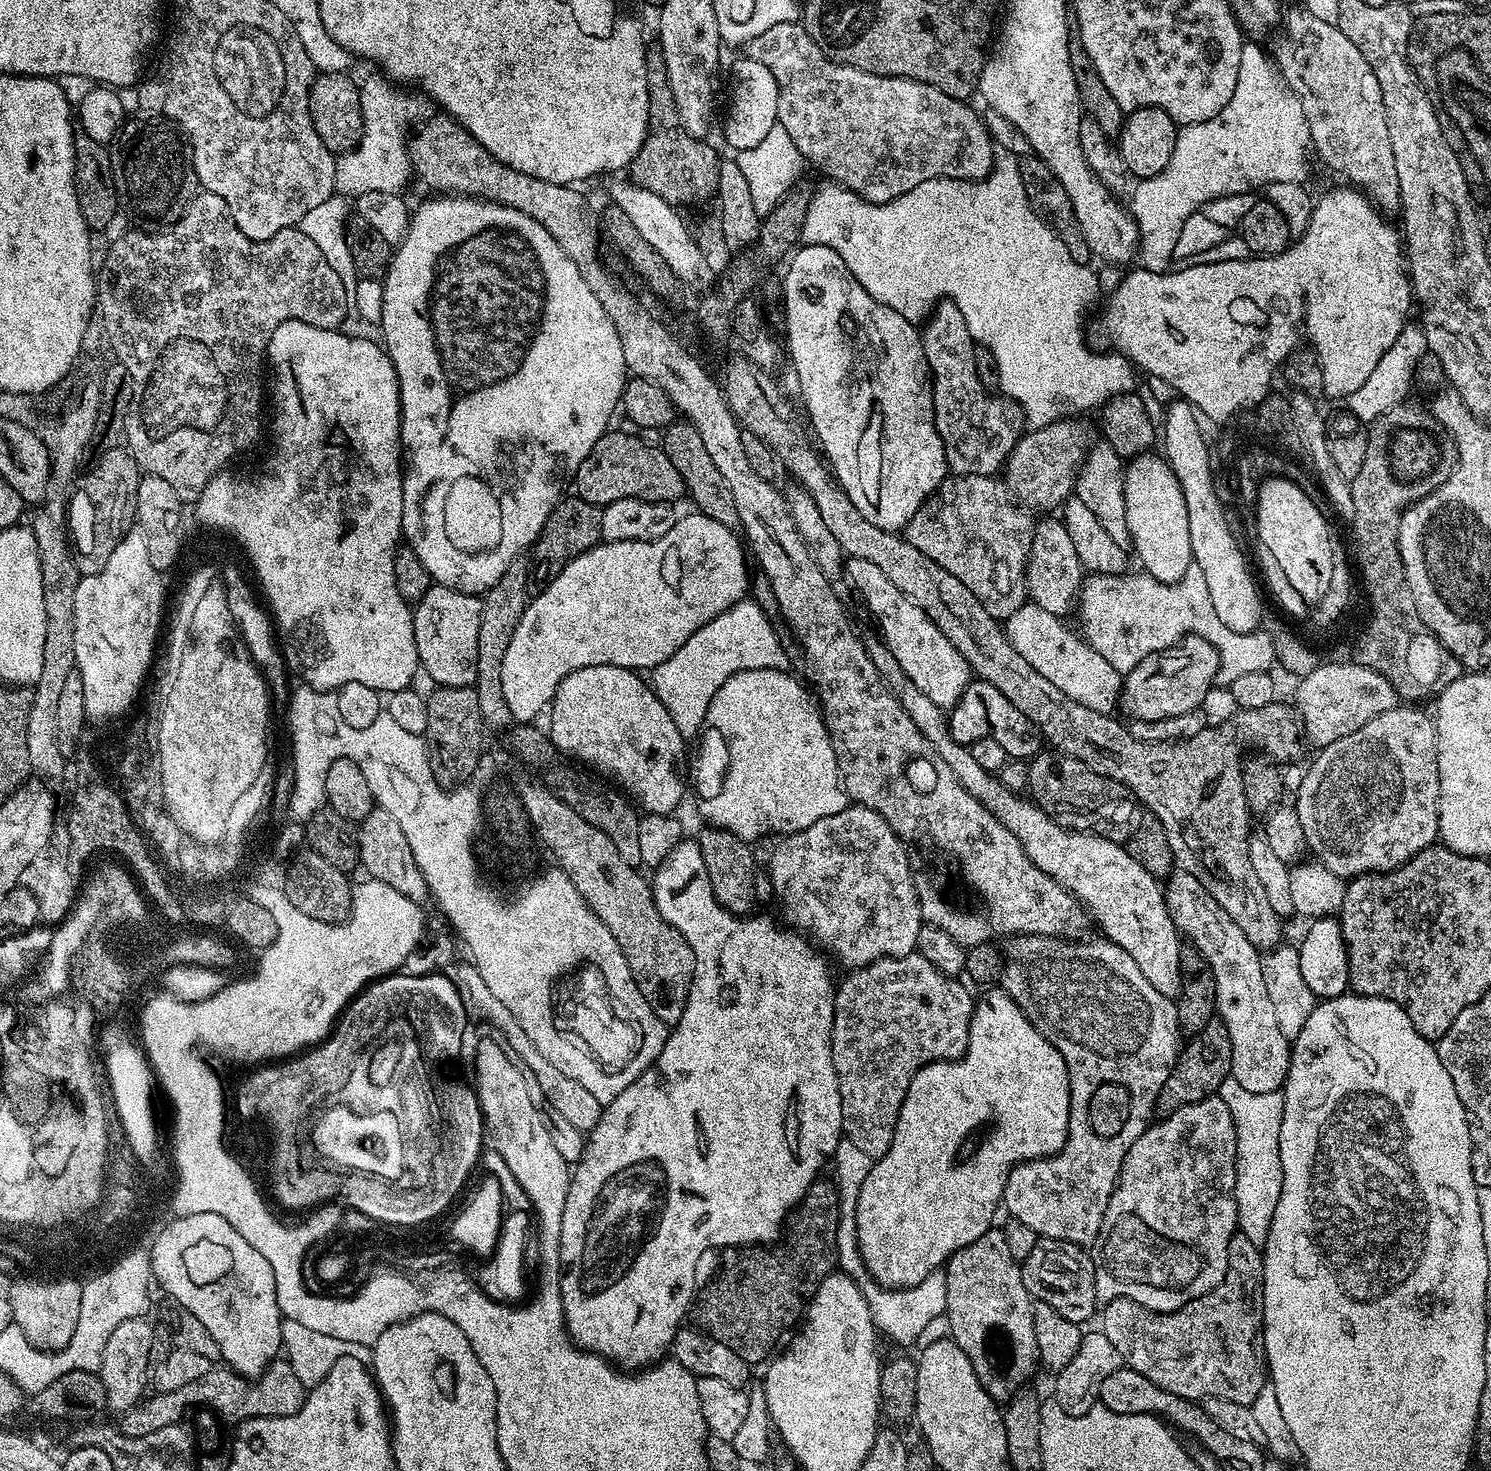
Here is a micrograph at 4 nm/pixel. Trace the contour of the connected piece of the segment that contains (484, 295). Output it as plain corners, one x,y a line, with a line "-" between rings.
440,194
435,198
437,200
426,201
420,209
417,210
416,208
411,213
411,227
405,236
401,238
400,243
395,245
388,272
382,278
384,282
382,318
380,319
382,329
384,328
382,344
389,358
394,362
394,370
398,374
398,386
400,387
400,443
406,453
406,467
403,469
402,522
404,523
404,531
402,536
412,547
414,554
418,554
422,566
426,566
426,570
432,575
435,583
450,586
454,590
483,594
490,590
490,586
494,586
494,582
498,582
498,578
502,578
502,574
506,574
506,570
521,554
527,553
535,544
542,526
546,526
546,518
550,518
550,514
556,509
557,504
565,495
564,483
567,480
569,483
575,477
578,466
582,466
586,454
590,454
590,450
594,450
594,442
598,442
598,438
602,438
604,433
609,431
611,424
608,423
611,422
612,415
618,412
622,404
626,369
622,358
622,342
618,342
618,330
614,330
614,322
610,322
602,302
598,302
598,298
594,298
590,286
586,286
578,266
574,266
574,262
566,254
566,250
562,250
562,246
558,246
558,242
554,242
550,230
546,230
546,226
542,226
542,222
530,218
530,214
524,214
522,210
514,210
510,206
495,204
489,200
477,200
474,196

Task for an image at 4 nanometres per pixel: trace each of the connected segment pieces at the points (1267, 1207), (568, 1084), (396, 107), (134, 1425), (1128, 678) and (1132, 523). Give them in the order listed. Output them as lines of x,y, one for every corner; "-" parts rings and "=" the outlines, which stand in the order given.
1230,1075
1222,1082
1218,1095
1230,1106
1230,1118
1236,1131
1236,1227
1239,1235
1262,1246
1270,1234
1278,1198
1282,1198
1282,1154
1278,1150
1278,1134
1282,1130
1284,1094
1283,1091
1250,1094
1250,1090
1238,1086
=
467,965
454,975
454,982
463,998
464,1011
468,1013
469,1019
484,1020
494,1026
501,1034
499,1037
503,1040
505,1047
514,1050
514,1054
518,1054
522,1061
530,1068
531,1073
538,1078
538,1083
542,1086
542,1091
546,1094
547,1101
555,1107
575,1127
583,1134
592,1131
592,1128
598,1122
602,1105
598,1098
594,1098
594,1094
590,1094
590,1090
586,1090
586,1086
578,1086
578,1082
574,1082
574,1078
566,1078
566,1074
562,1074
562,1070
558,1070
554,1066
550,1066
550,1062
546,1062
543,1054
538,1054
538,1046
534,1046
534,1042
530,1042
530,1038
526,1038
526,1034
522,1030
522,1026
516,1018
511,1014
510,1010
503,1006
502,1002
495,998
490,988
486,986
485,980
477,971
475,965
=
383,74
359,81
362,110
362,138
349,152
336,156
336,192
357,198
367,191
403,193
408,179
413,179
412,160
408,157
408,123
419,116
437,115
436,103
419,90
405,90
=
287,1358
271,1360
264,1373
255,1378
239,1376
227,1366
214,1366
209,1372
202,1374
202,1378
189,1382
179,1390
156,1392
152,1397
149,1395
141,1399
140,1403
119,1413
118,1427
127,1436
150,1434
153,1430
162,1430
162,1426
181,1423
185,1419
184,1411
187,1408
210,1411
216,1415
217,1421
229,1424
228,1426
235,1426
250,1418
282,1418
294,1415
304,1405
305,1395
306,1387
=
1185,636
1180,643
1142,658
1123,677
1119,707
1124,707
1132,720
1145,722
1163,722
1166,718
1178,718
1178,714
1197,711
1216,684
1219,665
1218,650
1206,638
=
1141,454
1127,461
1124,469
1124,497
1126,498
1126,526
1132,535
1132,548
1140,559
1145,573
1167,584
1183,580
1194,561
1190,546
1190,522
1186,518
1186,498
1178,486
1178,478
1163,455

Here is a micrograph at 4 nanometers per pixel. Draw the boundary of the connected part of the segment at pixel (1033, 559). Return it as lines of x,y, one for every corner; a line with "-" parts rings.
1042,519
1036,525
1033,536
1033,544
1028,556
1028,564
1025,566
1025,582
1028,584
1027,599
1038,605
1042,610
1050,610
1050,614
1064,618
1067,612
1073,611
1078,600
1078,593
1086,571
1080,564
1078,553
1063,519

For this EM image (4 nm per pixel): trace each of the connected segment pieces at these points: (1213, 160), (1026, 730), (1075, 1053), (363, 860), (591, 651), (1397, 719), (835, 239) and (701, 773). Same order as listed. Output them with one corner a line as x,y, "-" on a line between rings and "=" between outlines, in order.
1239,64
1238,86
1234,86
1234,98
1230,98
1230,102
1226,102
1226,106
1222,106
1222,110
1218,110
1218,114
1214,114
1214,118
1210,118
1206,122
1183,125
1177,131
1176,141
1174,142
1174,154
1170,154
1170,162
1166,166
1166,170
1162,170
1157,176
1151,176
1139,181
1135,185
1137,188
1134,189
1135,187
1133,187
1131,189
1131,192
1133,192
1130,211
1140,231
1139,263
1147,272
1169,271
1174,259
1174,245
1178,242
1178,234
1182,230
1182,222
1186,222
1186,218
1190,218
1190,214
1201,211
1204,204
1212,199
1222,198
1224,195
1242,194
1249,191
1249,189
1260,190
1274,182
1298,182
1299,184
1304,184
1308,176
1308,152
1310,156
1311,148
1312,135
1310,134
1310,126
1306,122
1306,114
1302,110
1302,102
1298,102
1298,98
1288,89
1287,84
1283,84
1280,88
1268,88
1268,76
1260,76
1260,72
1244,72
1244,64
=
976,678
966,686
962,698
950,709
947,717
948,729
952,737
960,744
975,745
975,740
984,740
988,732
992,740
1002,751
1016,762
1024,762
1036,755
1042,748
1042,737
1036,724
998,690
998,686
990,686
990,682
=
1016,934
1011,937
1012,944
1003,945
1002,948
1005,958
1002,977
1004,993
1010,998
1014,998
1014,1002
1024,1011
1026,1018
1030,1018
1030,1022
1040,1031
1042,1038
1049,1040
1054,1046
1054,1050
1058,1050
1058,1054
1062,1054
1062,1058
1066,1062
1066,1070
1070,1074
1070,1122
1068,1123
1068,1137
1062,1150
1055,1152
1052,1156
1044,1156
1040,1160
1030,1160
1016,1167
1010,1174
1010,1178
1006,1178
1002,1208
1005,1213
1008,1211
1007,1215
1011,1219
1022,1222
1025,1226
1030,1226
1030,1230
1034,1230
1037,1237
1045,1240
1061,1240
1081,1246
1095,1245
1102,1226
1102,1218
1106,1214
1106,1206
1110,1202
1112,1191
1116,1189
1116,1183
1120,1180
1122,1162
1126,1158
1130,1146
1134,1146
1134,1142
1138,1142
1141,1134
1146,1131
1149,1124
1153,1123
1154,1115
1152,1116
1152,1112
1157,1111
1156,1103
1160,1097
1160,1091
1162,1086
1166,1086
1166,1078
1170,1078
1172,1068
1180,1058
1182,1047
1182,1033
1178,1022
1176,1000
1173,997
1158,994
1158,990
1154,990
1154,986
1150,986
1150,982
1146,982
1142,970
1138,970
1138,962
1134,962
1134,958
1130,958
1130,954
1126,950
1122,950
1112,940
1099,939
1093,944
1076,944
1080,942
1065,942
1058,936
=
383,806
373,807
370,814
357,827
357,840
361,867
365,868
371,879
385,882
386,886
393,887
416,903
422,904
425,903
424,900
427,901
430,894
428,883
414,858
404,825
398,822
392,812
385,810
=
691,514
681,515
673,528
666,530
657,540
623,540
622,542
601,542
595,548
586,550
578,558
565,566
550,583
539,589
540,596
533,595
528,601
528,607
524,609
522,618
514,630
514,638
510,638
510,647
506,649
506,658
502,658
502,698
506,698
506,706
510,706
510,714
513,721
532,722
537,718
540,711
551,705
554,694
566,678
574,670
582,670
582,666
622,666
633,670
651,670
666,662
680,647
685,644
690,634
697,632
706,622
716,620
727,608
733,608
735,604
745,599
750,592
750,575
748,576
748,564
744,561
746,548
741,537
732,533
729,525
723,524
721,520
715,520
709,516
=
1397,706
1378,714
1370,722
1348,734
1338,738
1337,742
1327,744
1319,749
1316,758
1305,772
1299,786
1294,807
1302,823
1303,834
1306,836
1308,849
1317,861
1326,865
1334,874
1348,880
1354,876
1362,876
1368,872
1389,872
1401,866
1410,858
1414,858
1416,852
1424,848
1433,847
1437,843
1440,827
1438,826
1438,814
1440,813
1440,779
1438,778
1438,738
1436,737
1436,725
1433,717
1424,712
1419,712
1416,706
=
1001,151
995,157
992,171
988,173
988,177
984,180
931,180
930,182
918,182
918,186
914,186
914,190
910,190
885,204
871,204
869,200
857,199
855,201
856,244
841,246
840,199
845,199
845,196
845,190
840,184
824,182
820,189
817,187
810,198
810,206
806,210
804,220
800,223
800,240
804,244
826,246
830,250
839,252
840,257
848,261
850,274
854,274
858,278
858,282
864,285
866,294
870,294
870,298
878,298
878,302
882,302
882,306
890,306
890,310
898,310
898,314
902,314
902,318
907,320
913,322
923,321
941,300
952,300
954,306
958,306
973,341
979,347
988,348
990,354
994,354
994,362
1000,379
999,391
1017,404
1026,419
1029,429
1041,428
1054,423
1067,413
1064,411
1072,407
1076,407
1080,412
1086,411
1087,408
1096,410
1103,405
1105,400
1109,400
1118,393
1137,391
1136,375
1138,375
1138,372
1132,361
1125,358
1125,356
1113,354
1111,351
1108,351
1109,353
1091,352
1088,349
1088,344
1084,341
1084,311
1095,302
1096,295
1100,292
1100,280
1091,272
1093,269
1089,265
1074,262
1074,258
1071,256
1070,250
1066,250
1062,238
1058,238
1056,231
1032,209
1026,198
1026,190
1022,190
1020,160
1016,154
=
744,669
736,672
714,694
710,706
704,709
704,727
698,737
700,749
696,752
696,796
700,801
696,808
705,816
707,823
714,828
724,828
733,832
738,838
756,842
759,836
768,836
771,832
780,832
781,837
792,832
806,830
806,826
814,826
818,818
830,818
830,814
838,814
849,807
850,801
844,785
840,783
840,771
836,765
836,755
832,740
828,737
828,727
824,724
823,715
815,703
808,701
808,692
791,676
791,671
778,669

